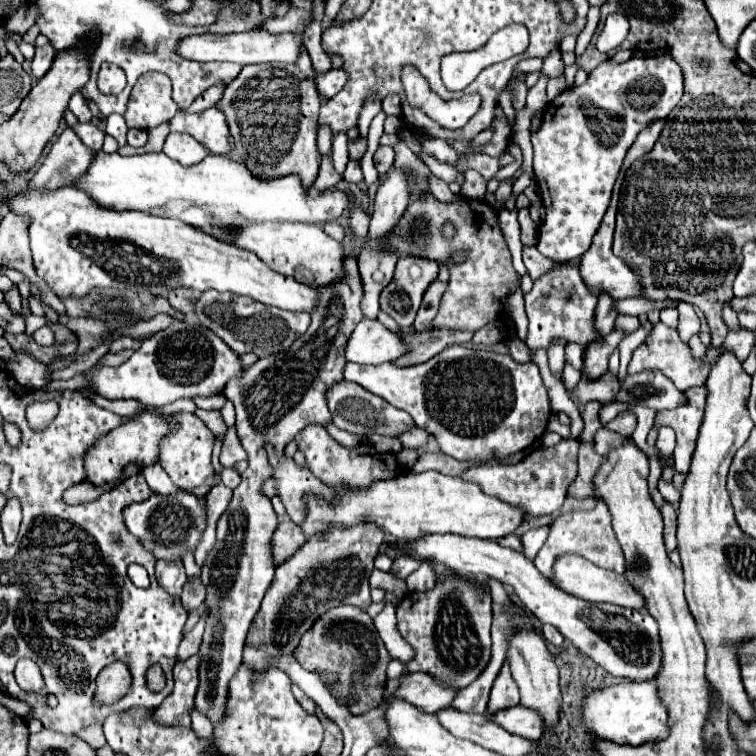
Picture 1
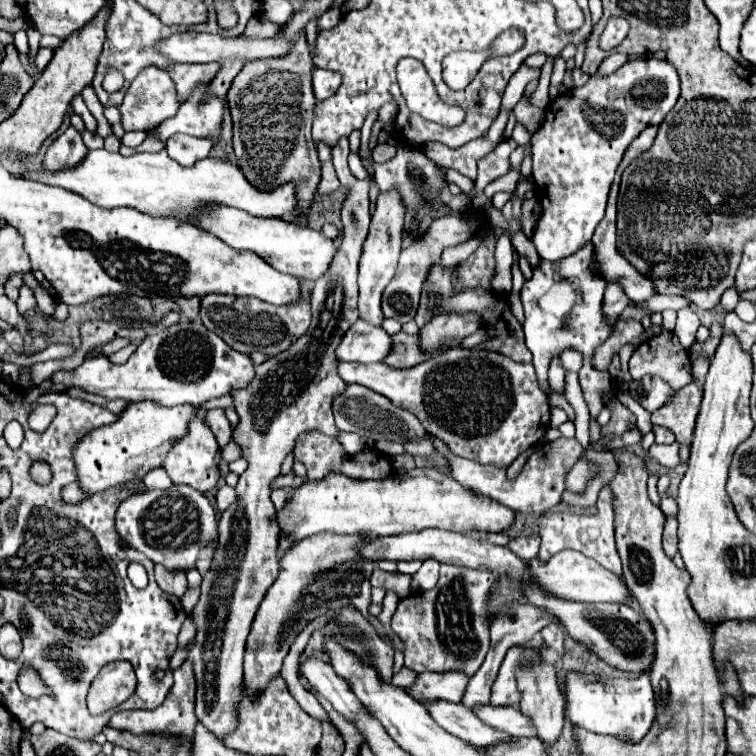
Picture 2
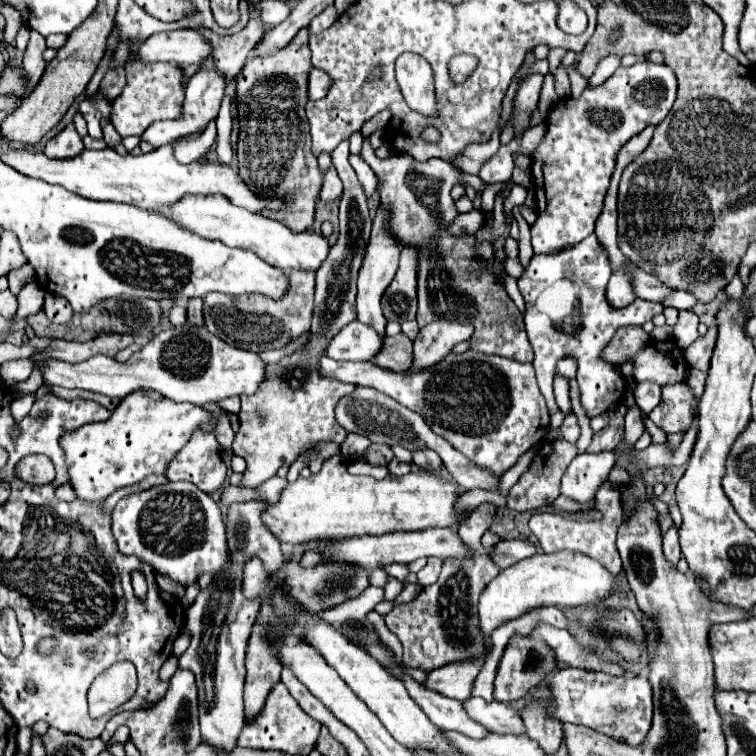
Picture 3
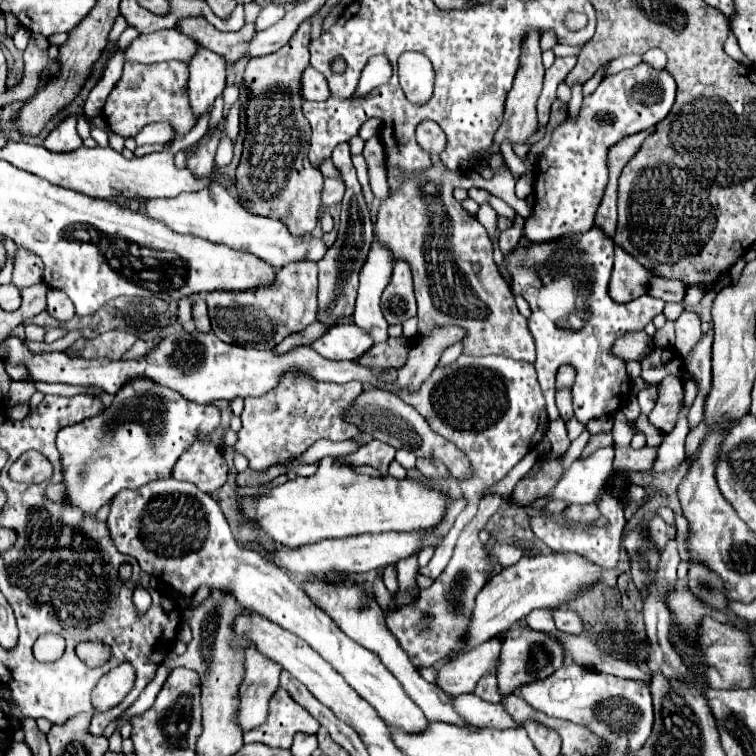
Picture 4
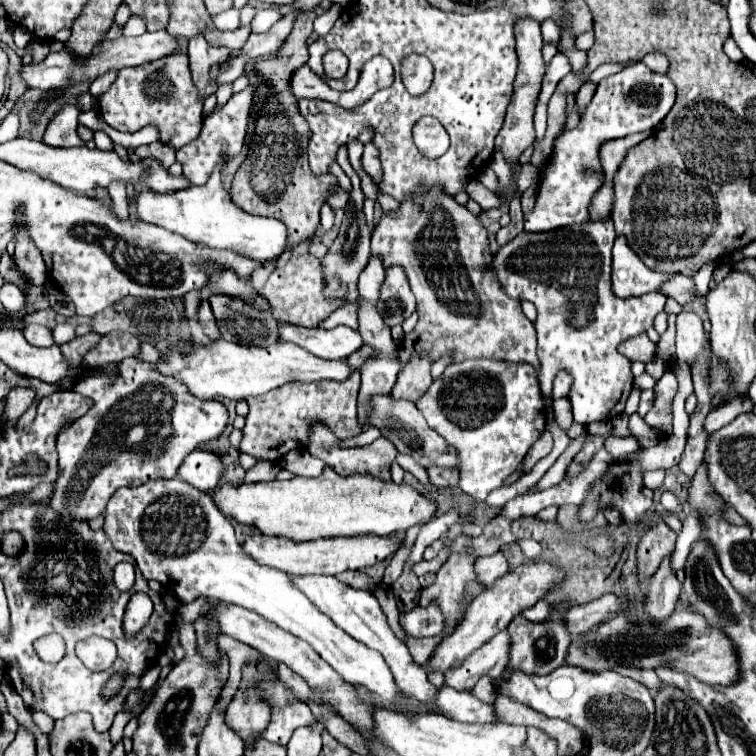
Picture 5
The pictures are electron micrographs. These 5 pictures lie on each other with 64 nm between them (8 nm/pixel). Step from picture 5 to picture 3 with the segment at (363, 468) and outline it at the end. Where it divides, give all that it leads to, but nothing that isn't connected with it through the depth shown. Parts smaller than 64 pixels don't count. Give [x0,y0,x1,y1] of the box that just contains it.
[362,444,394,466]

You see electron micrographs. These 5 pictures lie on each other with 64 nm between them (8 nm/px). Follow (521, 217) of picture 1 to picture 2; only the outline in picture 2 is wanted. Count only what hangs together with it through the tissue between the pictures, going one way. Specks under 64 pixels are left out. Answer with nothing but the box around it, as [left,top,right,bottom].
[520,198,536,238]

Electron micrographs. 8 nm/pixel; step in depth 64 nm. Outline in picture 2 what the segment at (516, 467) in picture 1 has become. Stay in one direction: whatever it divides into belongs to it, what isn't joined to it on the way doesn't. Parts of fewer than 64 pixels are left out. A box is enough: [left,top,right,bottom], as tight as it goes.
[432,436,582,514]

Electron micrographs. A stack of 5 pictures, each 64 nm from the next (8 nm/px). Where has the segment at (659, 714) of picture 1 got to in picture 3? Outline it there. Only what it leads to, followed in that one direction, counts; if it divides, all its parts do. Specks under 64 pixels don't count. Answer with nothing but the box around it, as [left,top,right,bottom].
[550,666,652,746]

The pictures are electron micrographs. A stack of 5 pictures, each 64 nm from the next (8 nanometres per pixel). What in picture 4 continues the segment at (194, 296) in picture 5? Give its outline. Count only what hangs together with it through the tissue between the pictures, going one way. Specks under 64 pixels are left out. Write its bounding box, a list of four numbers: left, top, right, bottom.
[176,298,198,334]

